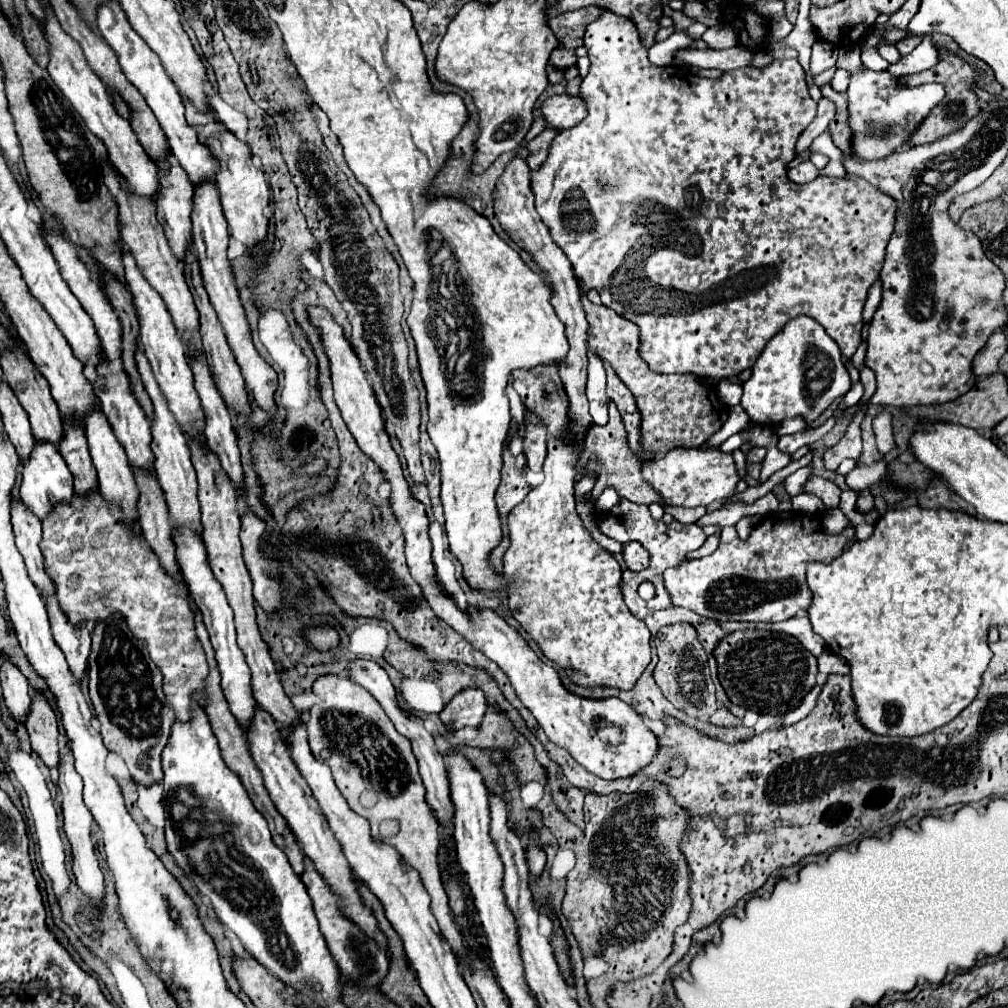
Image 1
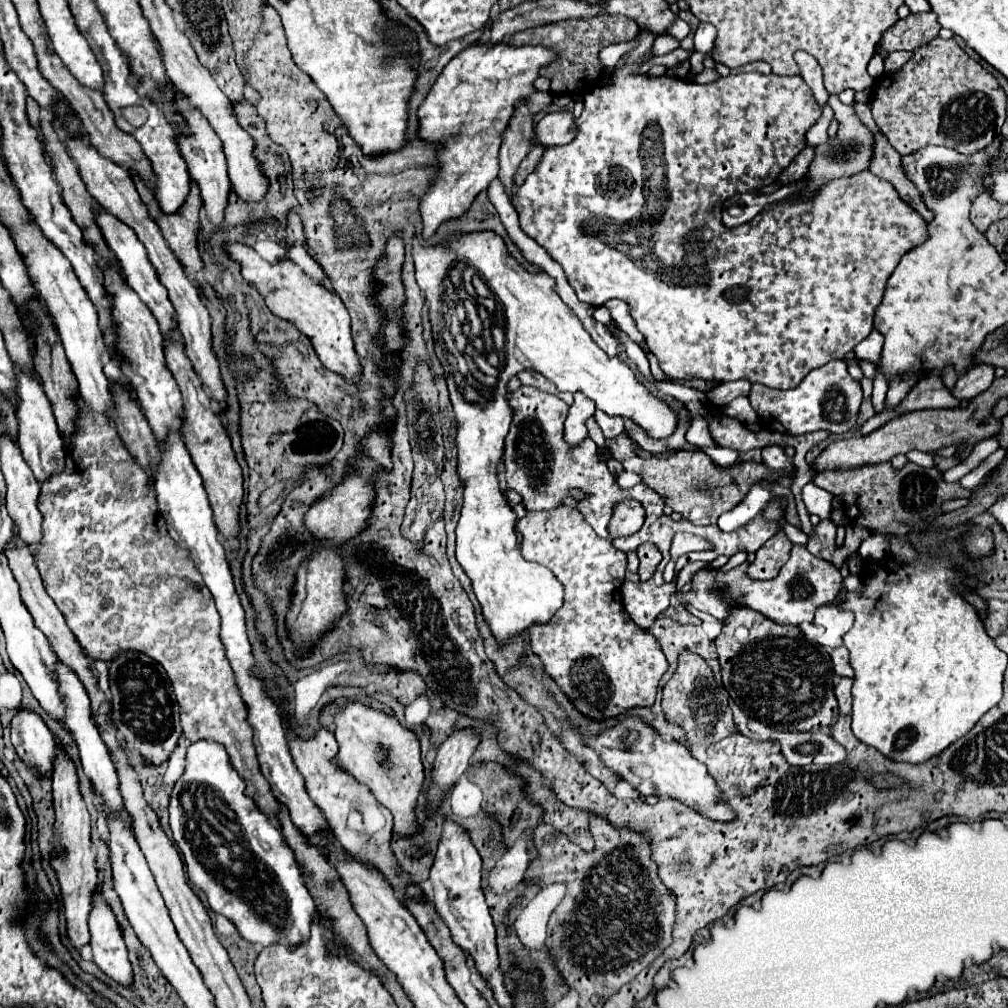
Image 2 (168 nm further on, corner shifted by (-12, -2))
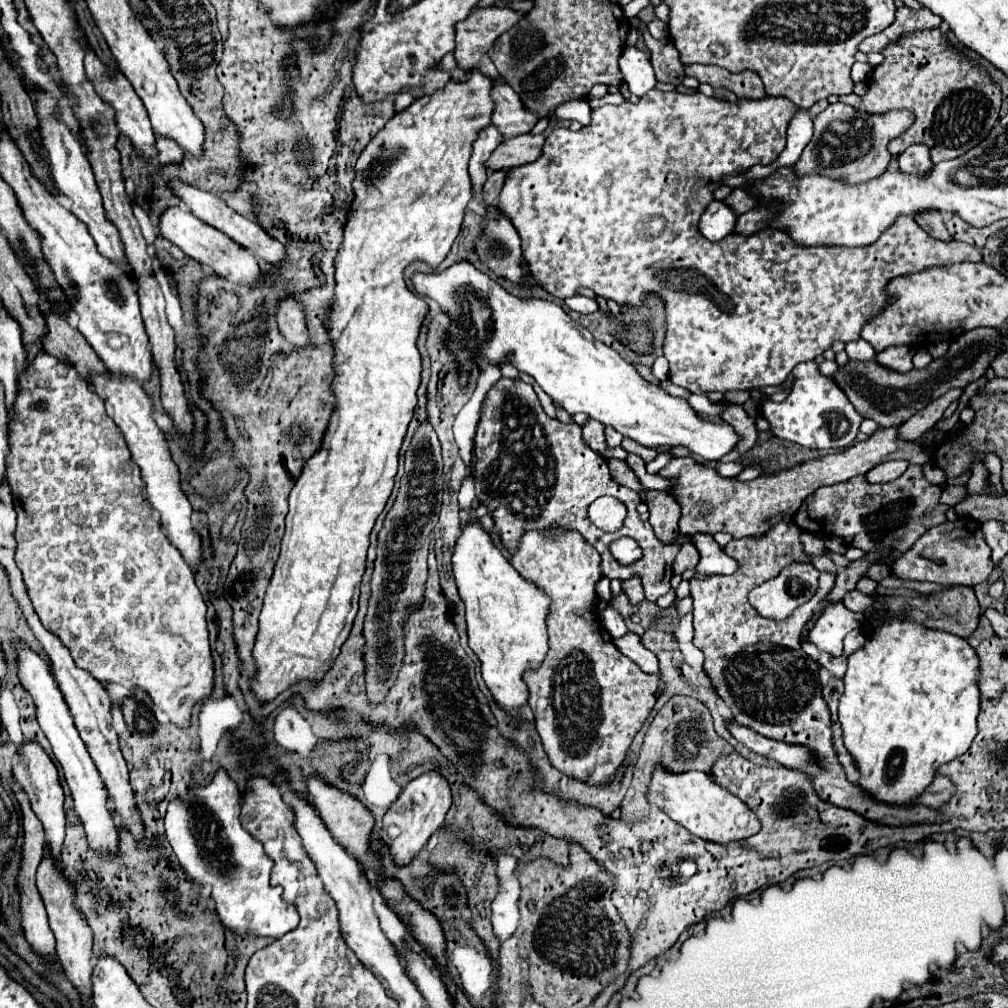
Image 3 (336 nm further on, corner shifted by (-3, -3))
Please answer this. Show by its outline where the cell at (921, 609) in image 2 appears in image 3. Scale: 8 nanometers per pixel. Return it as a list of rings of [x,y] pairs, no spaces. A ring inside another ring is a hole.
[[[907,612],[887,616],[885,622],[881,622],[879,626],[871,626],[871,632],[867,634],[865,646],[847,656],[847,672],[843,676],[845,692],[839,700],[839,720],[841,720],[841,728],[843,728],[845,748],[851,752],[851,756],[855,758],[855,764],[861,772],[861,778],[857,780],[857,784],[861,788],[865,788],[877,800],[885,800],[885,802],[891,802],[891,804],[911,804],[911,800],[915,796],[919,796],[925,790],[925,786],[931,784],[931,780],[933,780],[933,776],[935,776],[935,772],[941,764],[945,764],[945,762],[961,756],[963,752],[967,752],[969,742],[973,742],[973,736],[977,734],[977,714],[979,714],[979,702],[981,702],[981,690],[979,690],[979,684],[977,684],[979,676],[981,676],[979,666],[981,666],[979,656],[977,656],[975,648],[965,638],[943,632],[943,630],[927,628],[923,624],[917,624],[907,616]]]

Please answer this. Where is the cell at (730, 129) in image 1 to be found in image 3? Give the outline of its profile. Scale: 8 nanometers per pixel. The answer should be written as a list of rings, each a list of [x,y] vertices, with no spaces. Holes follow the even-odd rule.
[[[649,90],[645,96],[639,98],[639,102],[621,102],[619,106],[605,104],[601,108],[591,110],[591,124],[583,126],[579,132],[573,132],[569,128],[553,128],[553,132],[547,136],[543,146],[543,156],[535,162],[515,166],[507,170],[505,186],[501,190],[497,208],[499,212],[511,220],[511,224],[517,228],[517,234],[521,238],[521,250],[523,258],[529,264],[529,270],[533,272],[535,280],[553,296],[557,298],[571,298],[577,294],[579,288],[591,288],[595,294],[603,296],[605,300],[615,300],[619,306],[629,306],[633,310],[639,310],[647,304],[649,296],[659,296],[665,304],[665,340],[663,340],[663,354],[669,362],[669,376],[671,382],[695,392],[727,392],[727,390],[751,390],[751,388],[765,388],[765,386],[779,386],[787,380],[791,370],[799,362],[815,360],[825,350],[833,346],[833,342],[851,342],[859,340],[863,322],[875,316],[885,306],[885,284],[893,276],[901,276],[907,272],[925,270],[929,266],[939,264],[953,264],[971,260],[981,260],[981,252],[965,242],[943,242],[931,238],[911,216],[897,216],[895,222],[879,236],[877,242],[861,248],[849,248],[849,246],[801,246],[797,244],[787,232],[777,228],[767,228],[761,232],[755,232],[751,236],[743,234],[729,234],[725,240],[709,242],[699,232],[699,220],[707,206],[713,202],[713,194],[717,188],[723,186],[723,178],[737,176],[747,172],[751,166],[761,164],[767,166],[777,160],[777,156],[785,148],[785,132],[789,126],[789,120],[799,112],[799,108],[787,100],[785,96],[765,96],[759,100],[753,98],[739,98],[737,102],[727,102],[719,98],[709,98],[701,92],[695,94],[681,94],[677,90],[673,92],[661,92],[661,90]]]

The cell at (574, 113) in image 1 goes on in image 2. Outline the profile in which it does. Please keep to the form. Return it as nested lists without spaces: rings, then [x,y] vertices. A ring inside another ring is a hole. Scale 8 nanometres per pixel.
[[[568,111],[546,113],[542,121],[536,125],[534,145],[542,145],[546,149],[556,145],[566,145],[574,139],[574,135],[576,135],[576,121],[572,113]]]

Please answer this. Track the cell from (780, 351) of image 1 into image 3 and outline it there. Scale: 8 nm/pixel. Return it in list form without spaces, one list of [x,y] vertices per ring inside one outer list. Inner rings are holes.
[[[803,362],[795,366],[793,372],[793,388],[783,402],[769,400],[761,390],[749,390],[751,400],[761,404],[761,416],[771,424],[771,432],[777,438],[797,442],[807,448],[821,448],[821,450],[843,450],[855,442],[861,414],[849,404],[845,392],[837,386],[831,376],[821,374],[815,362]]]

